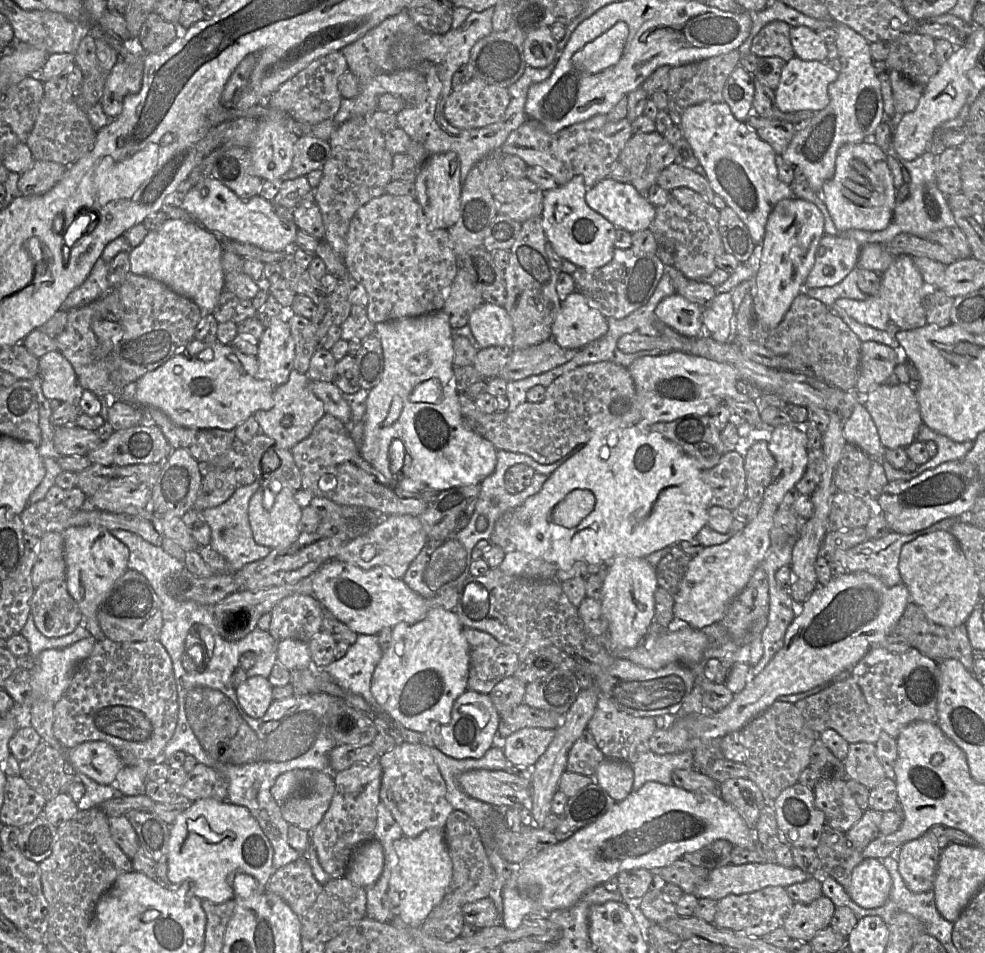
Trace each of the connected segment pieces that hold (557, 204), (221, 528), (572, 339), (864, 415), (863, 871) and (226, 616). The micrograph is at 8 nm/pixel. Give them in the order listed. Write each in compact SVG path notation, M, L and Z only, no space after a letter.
M577 175L566 184L545 191L542 226L547 240L559 256L577 267L596 269L612 260L617 227L588 206L585 200L587 190L583 176Z
M258 480L248 485L239 486L225 502L202 511L211 529L209 546L226 559L227 572L235 573L244 565L265 558L271 551L271 548L256 543L248 519L249 501L260 486L261 483Z
M570 293L561 303L551 330L552 339L561 347L579 350L607 333L607 318L581 293Z
M857 403L843 427L843 435L848 444L859 447L870 458L883 456L885 448L881 444L875 423L863 403Z
M866 858L853 869L846 892L859 906L874 908L886 903L891 887L891 877L881 860Z
M310 576L294 584L282 584L258 591L236 591L228 595L212 606L213 617L221 637L229 642L242 640L257 627L262 615L270 613L282 599L295 594L313 596Z

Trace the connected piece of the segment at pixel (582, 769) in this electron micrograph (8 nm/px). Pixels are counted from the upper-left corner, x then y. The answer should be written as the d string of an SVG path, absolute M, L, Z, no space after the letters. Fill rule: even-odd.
M586 728L568 753L566 771L594 777L604 758L592 733Z

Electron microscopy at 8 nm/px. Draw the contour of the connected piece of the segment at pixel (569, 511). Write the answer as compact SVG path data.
M574 489L553 508L551 519L563 527L575 527L593 511L595 501L590 490Z

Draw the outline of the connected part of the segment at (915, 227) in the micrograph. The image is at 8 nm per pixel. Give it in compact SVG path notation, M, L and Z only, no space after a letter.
M893 146L887 152L903 165L911 177L909 195L899 203L896 203L893 218L890 224L881 231L847 230L840 233L839 237L856 240L861 246L871 243L887 244L898 234L907 233L920 238L927 238L927 235L947 228L956 227L952 210L950 209L947 197L939 190L936 180L936 155L926 151L912 161L906 161L897 155Z

